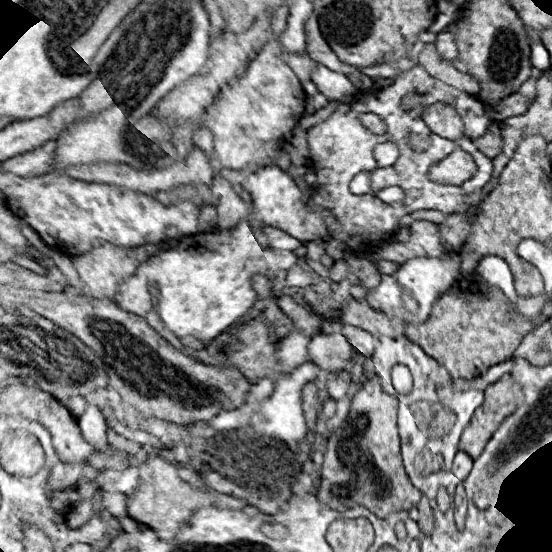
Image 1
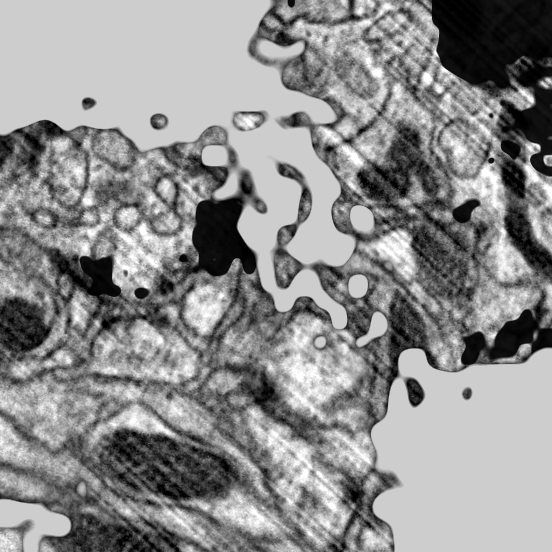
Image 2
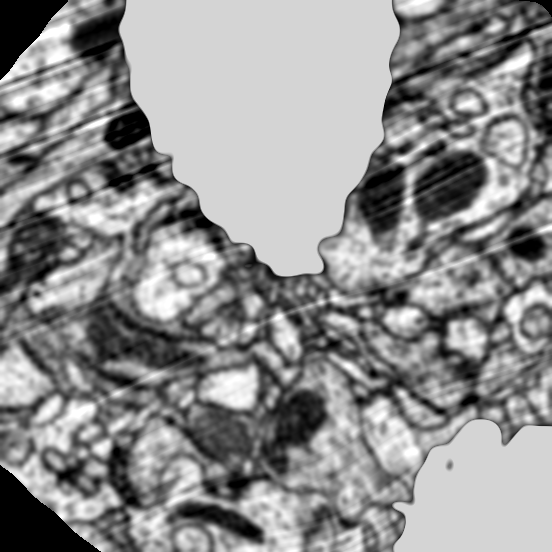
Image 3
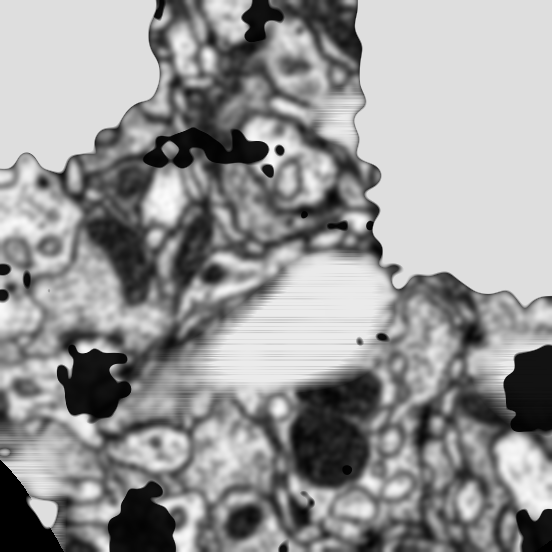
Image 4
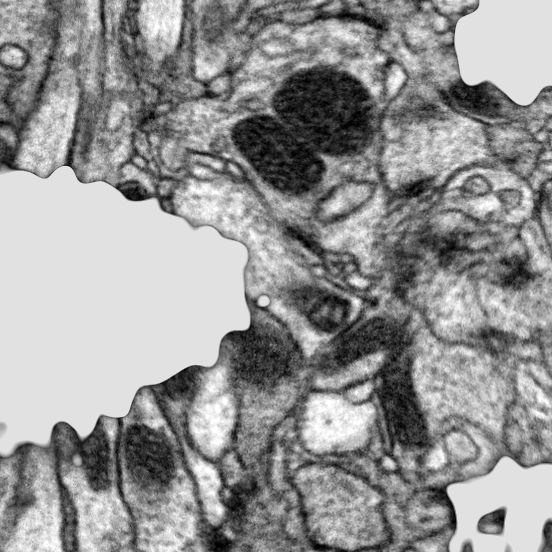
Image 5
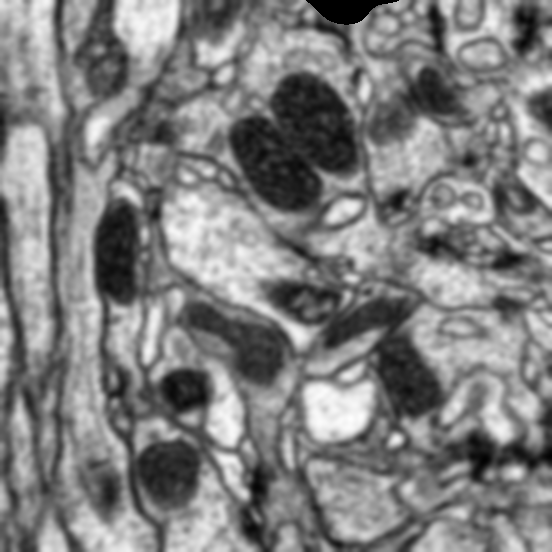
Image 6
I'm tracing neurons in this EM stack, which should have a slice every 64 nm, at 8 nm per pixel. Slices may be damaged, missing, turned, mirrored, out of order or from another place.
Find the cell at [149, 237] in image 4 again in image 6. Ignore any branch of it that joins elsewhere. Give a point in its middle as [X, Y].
[346, 376]

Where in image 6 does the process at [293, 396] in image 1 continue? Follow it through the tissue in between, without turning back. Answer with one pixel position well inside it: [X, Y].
[329, 415]

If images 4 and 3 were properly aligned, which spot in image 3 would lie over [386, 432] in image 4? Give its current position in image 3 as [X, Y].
[419, 138]

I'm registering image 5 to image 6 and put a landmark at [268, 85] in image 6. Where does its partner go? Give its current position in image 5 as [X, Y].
[268, 87]

